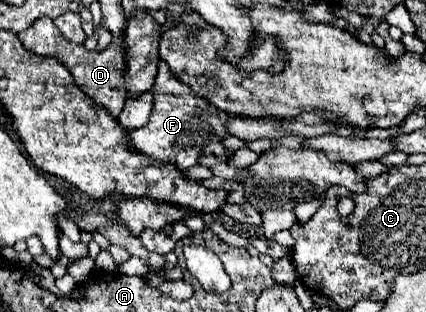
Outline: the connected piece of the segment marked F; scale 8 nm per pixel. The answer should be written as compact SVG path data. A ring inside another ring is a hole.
M166 62L158 64L158 76L152 86L152 94L154 94L154 110L150 122L144 128L132 130L130 134L136 150L162 162L174 162L176 166L180 166L180 170L186 170L198 164L206 144L214 140L222 140L228 134L226 122L232 116L222 110L216 110L204 98L192 94L192 90L180 80L168 78Z

